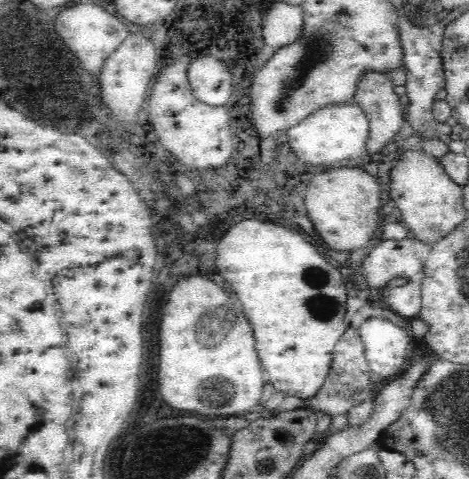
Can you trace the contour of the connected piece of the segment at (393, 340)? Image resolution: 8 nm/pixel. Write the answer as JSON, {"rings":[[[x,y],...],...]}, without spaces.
{"rings":[[[371,317],[360,326],[360,331],[366,359],[378,378],[389,378],[404,371],[413,343],[410,329],[385,318]]]}

